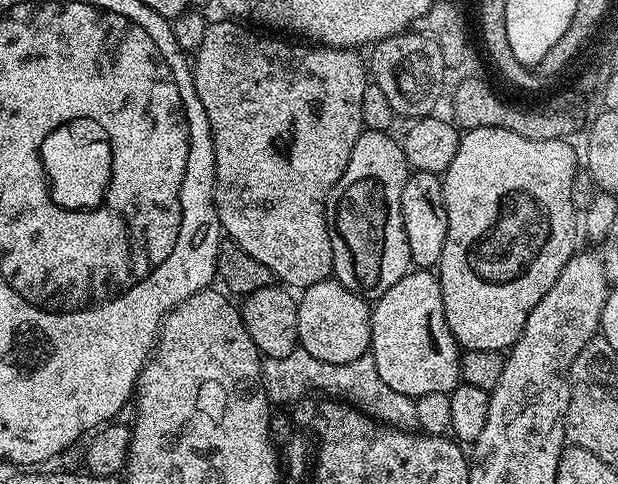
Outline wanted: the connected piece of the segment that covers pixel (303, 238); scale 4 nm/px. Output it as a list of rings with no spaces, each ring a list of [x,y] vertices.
[[[223,18],[217,22],[209,23],[206,35],[202,38],[202,46],[198,46],[198,50],[194,53],[194,59],[191,61],[192,81],[196,87],[198,98],[202,102],[202,110],[206,110],[206,118],[210,122],[210,130],[214,138],[214,202],[218,210],[218,218],[223,235],[227,239],[233,240],[238,246],[242,246],[242,250],[246,250],[246,254],[250,254],[250,258],[258,258],[258,262],[262,262],[262,266],[266,266],[266,270],[272,272],[273,277],[281,285],[287,286],[292,290],[303,290],[314,286],[318,282],[329,279],[332,276],[332,251],[330,250],[330,234],[328,233],[328,223],[326,222],[326,202],[330,190],[334,190],[334,186],[338,182],[338,178],[342,178],[342,174],[346,170],[346,162],[350,162],[350,150],[354,150],[354,142],[358,142],[361,132],[365,131],[364,123],[362,122],[362,94],[366,94],[366,86],[370,82],[370,72],[366,67],[366,60],[359,55],[359,51],[351,48],[325,48],[323,46],[304,46],[308,48],[299,48],[296,44],[287,44],[284,40],[271,40],[268,36],[259,36],[256,32],[251,32],[251,27],[245,26],[243,23],[237,22],[232,18]]]

